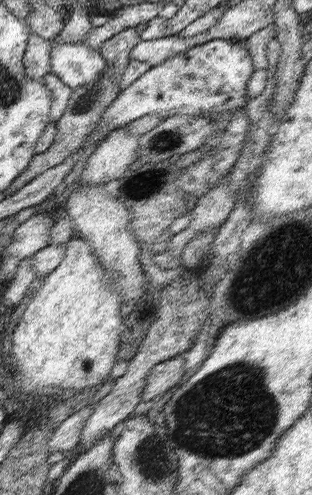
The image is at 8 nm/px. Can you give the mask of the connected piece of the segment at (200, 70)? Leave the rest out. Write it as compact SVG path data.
M213 39L170 56L170 59L151 67L142 77L119 91L91 133L91 143L97 145L117 127L125 127L136 118L152 113L163 118L174 115L198 117L212 112L222 113L227 109L242 109L250 99L246 84L253 71L247 45L233 39Z

